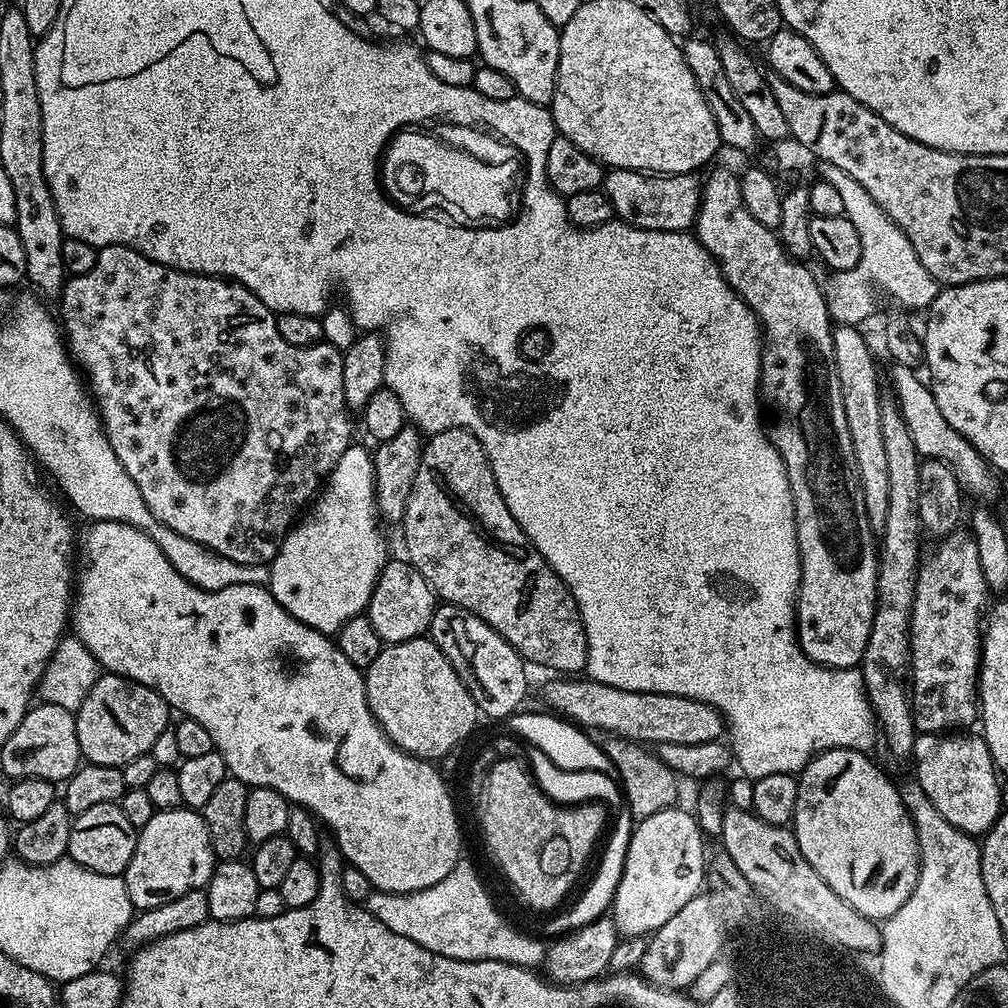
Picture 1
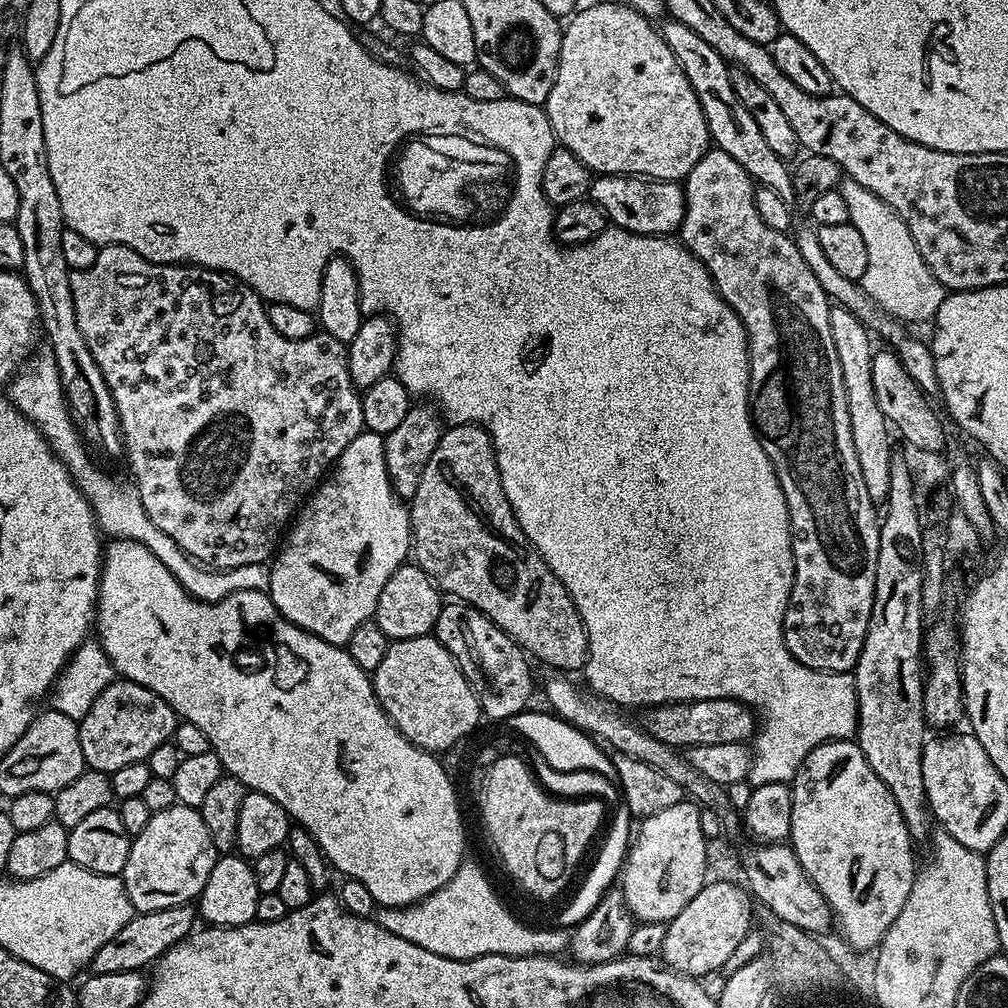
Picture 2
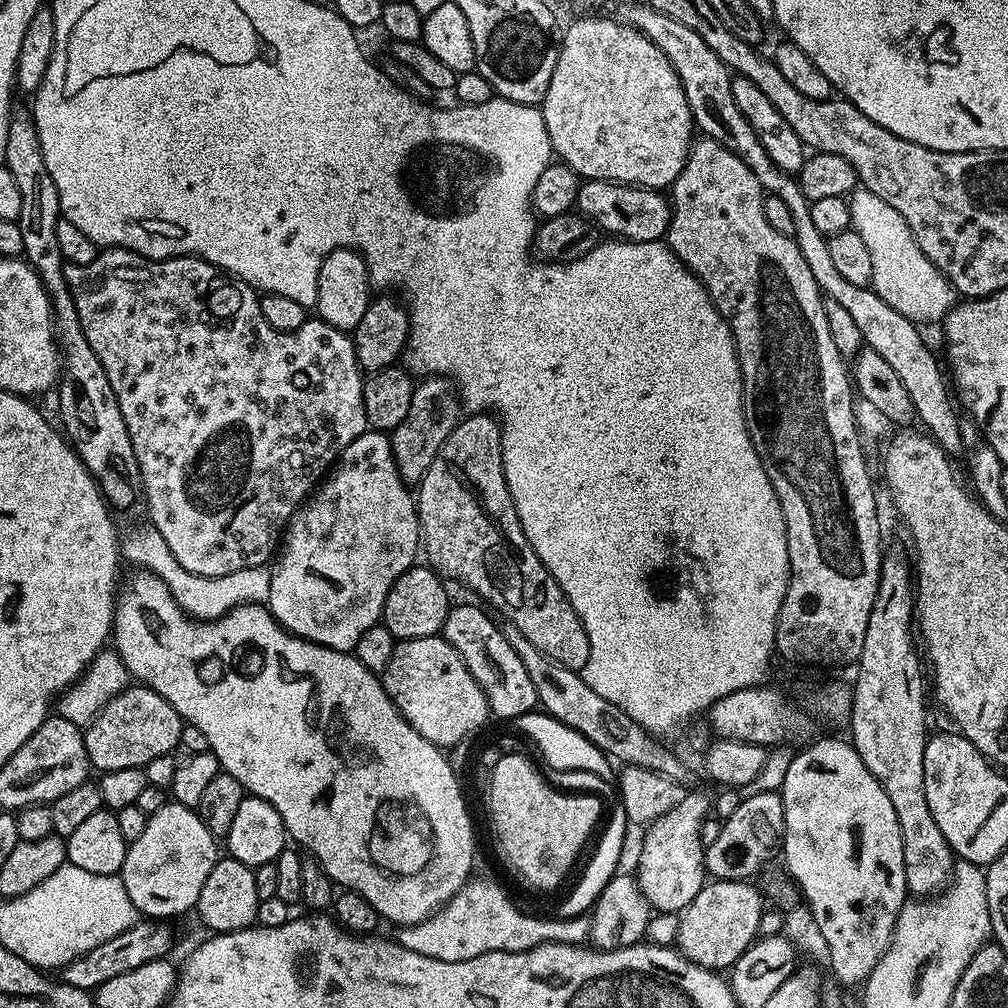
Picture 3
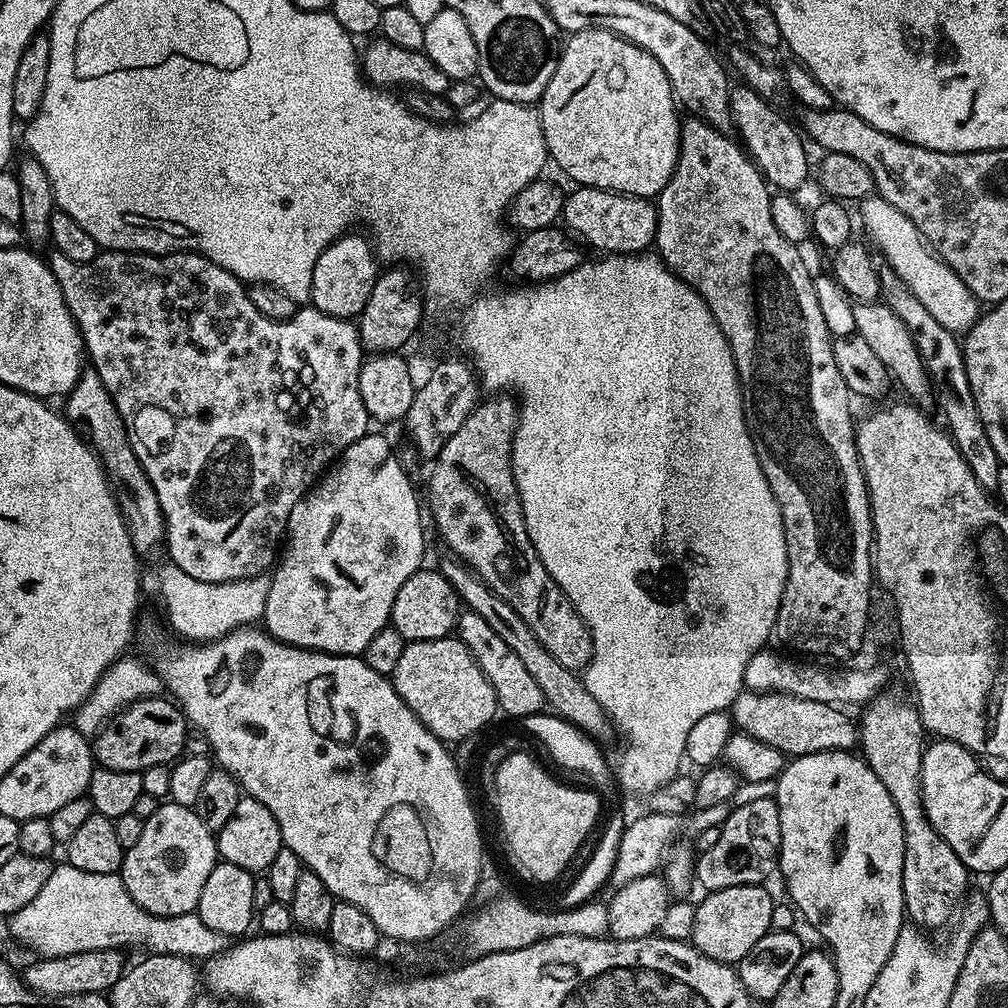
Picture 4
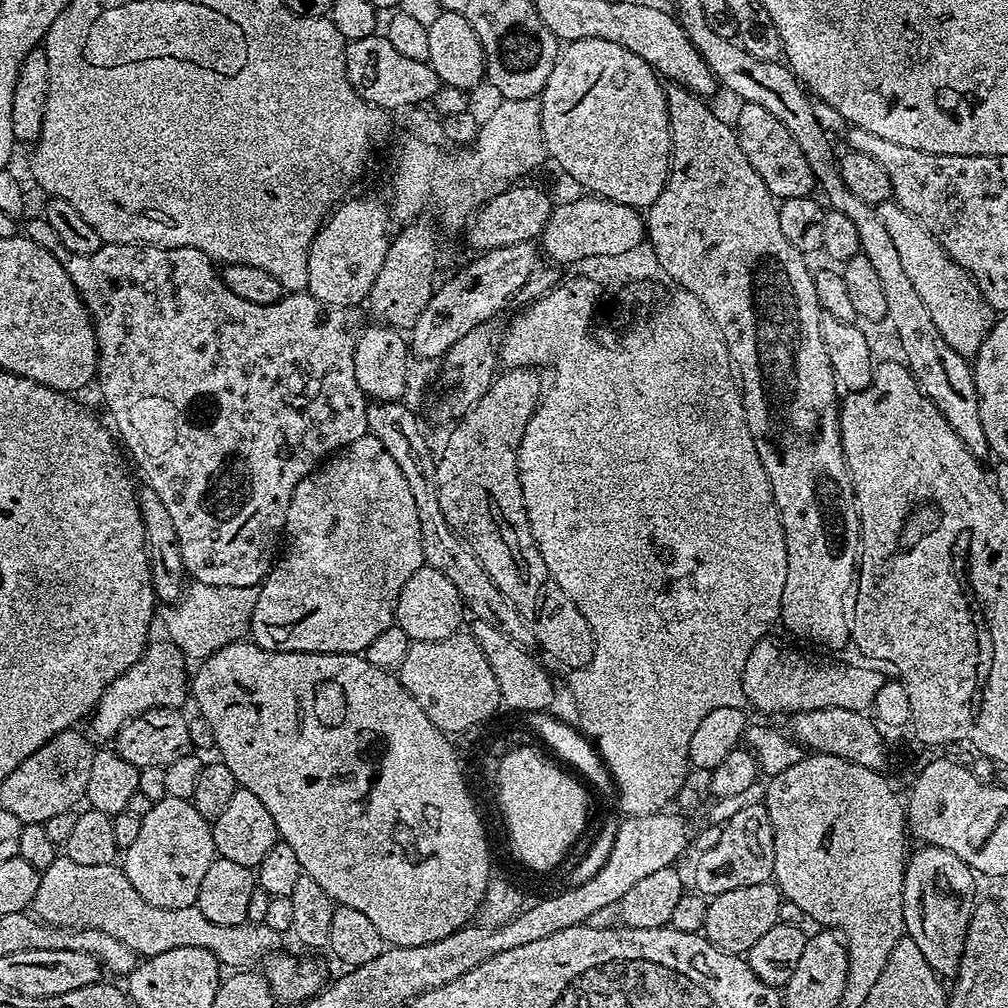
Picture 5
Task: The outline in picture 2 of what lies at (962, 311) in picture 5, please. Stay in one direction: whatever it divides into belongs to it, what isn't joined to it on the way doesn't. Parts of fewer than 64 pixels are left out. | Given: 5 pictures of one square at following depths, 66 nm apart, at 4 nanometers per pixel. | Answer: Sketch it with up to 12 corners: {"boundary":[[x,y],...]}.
{"boundary":[[841,179],[864,232],[858,282],[889,317],[931,321],[946,290],[906,222],[866,186]]}

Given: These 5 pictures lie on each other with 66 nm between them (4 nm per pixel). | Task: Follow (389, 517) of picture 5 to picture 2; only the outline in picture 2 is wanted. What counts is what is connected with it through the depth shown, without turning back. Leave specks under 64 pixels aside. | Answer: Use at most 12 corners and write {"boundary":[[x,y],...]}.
{"boundary":[[365,430],[299,509],[266,591],[344,646],[409,559]]}

